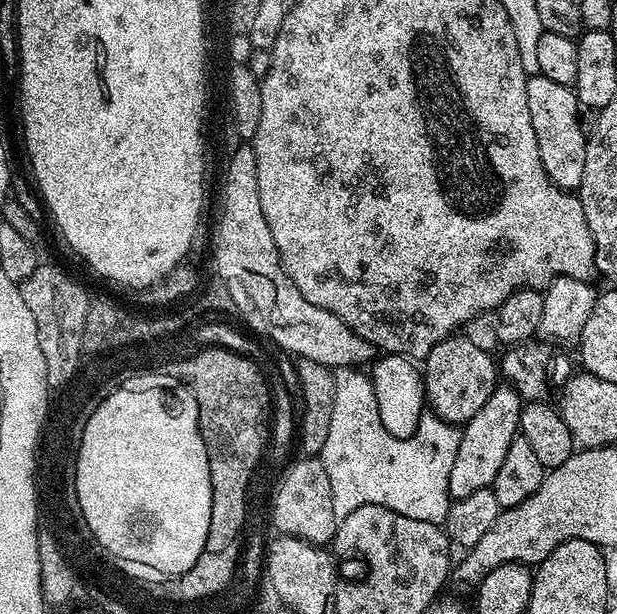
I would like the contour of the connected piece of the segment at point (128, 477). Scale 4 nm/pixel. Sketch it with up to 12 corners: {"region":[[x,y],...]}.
{"region":[[186,395],[110,399],[86,426],[95,541],[192,569],[212,517]]}

